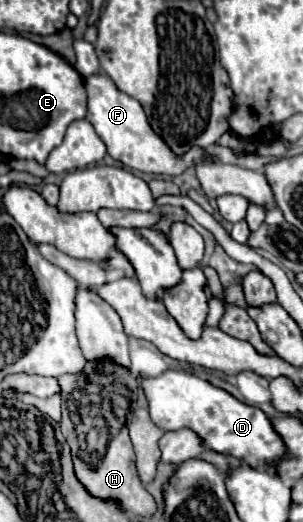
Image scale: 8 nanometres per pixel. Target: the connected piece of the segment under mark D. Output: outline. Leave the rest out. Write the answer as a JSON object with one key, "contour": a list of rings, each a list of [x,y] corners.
{"contour":[[[174,369],[164,371],[158,377],[140,375],[138,379],[148,401],[150,419],[160,429],[168,431],[190,427],[206,441],[208,449],[218,453],[230,453],[242,463],[256,469],[264,469],[268,463],[274,463],[280,455],[284,455],[284,443],[274,431],[268,415],[264,415],[258,407],[240,403],[224,389],[218,389],[192,373],[182,373]]]}

